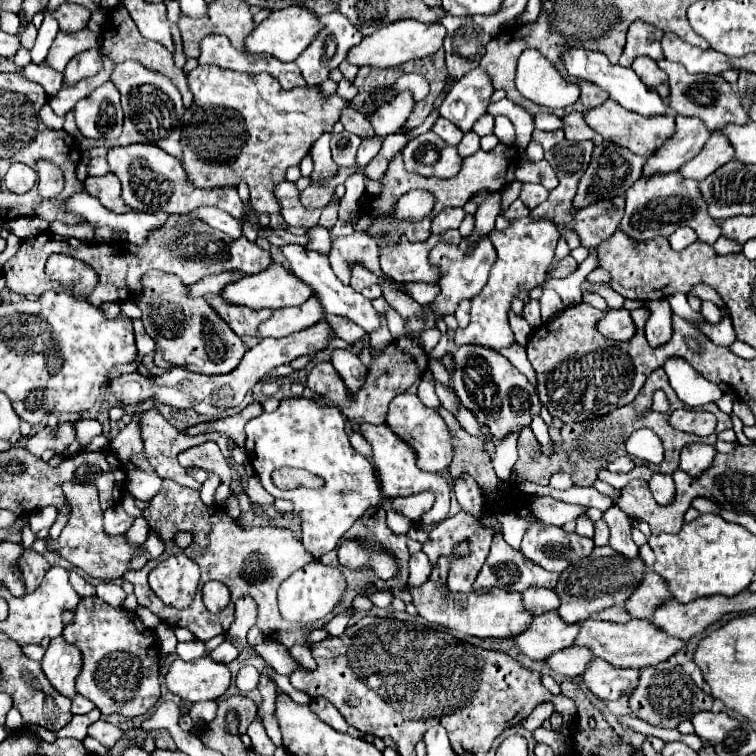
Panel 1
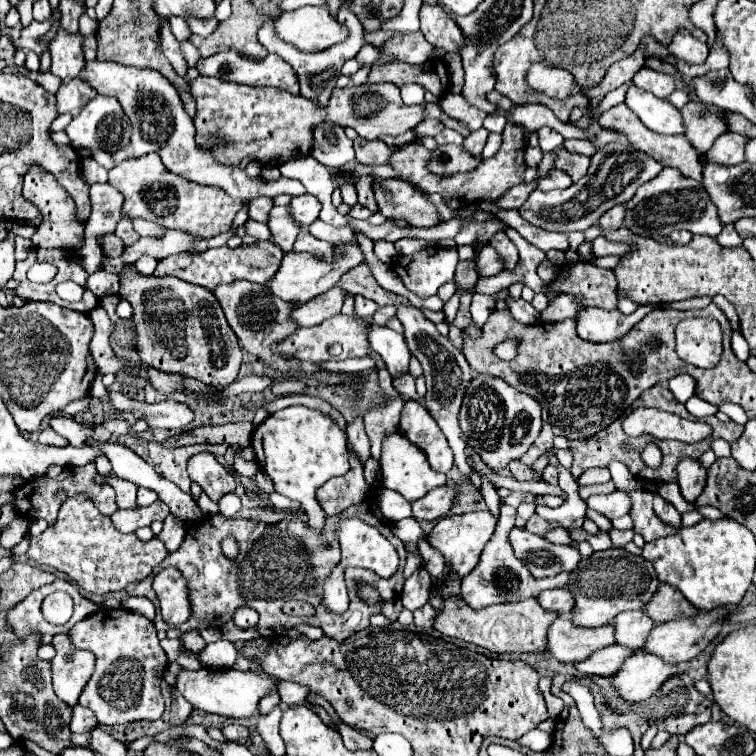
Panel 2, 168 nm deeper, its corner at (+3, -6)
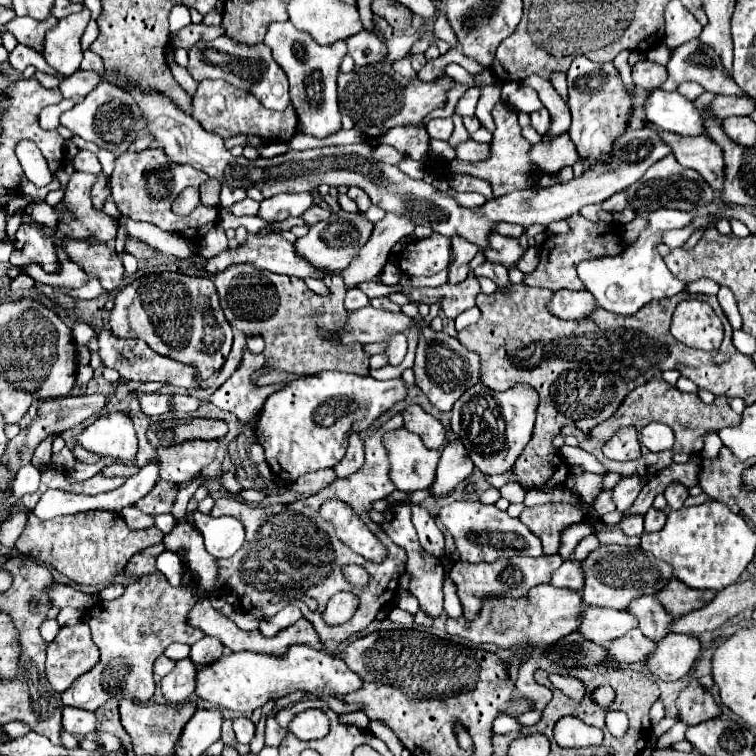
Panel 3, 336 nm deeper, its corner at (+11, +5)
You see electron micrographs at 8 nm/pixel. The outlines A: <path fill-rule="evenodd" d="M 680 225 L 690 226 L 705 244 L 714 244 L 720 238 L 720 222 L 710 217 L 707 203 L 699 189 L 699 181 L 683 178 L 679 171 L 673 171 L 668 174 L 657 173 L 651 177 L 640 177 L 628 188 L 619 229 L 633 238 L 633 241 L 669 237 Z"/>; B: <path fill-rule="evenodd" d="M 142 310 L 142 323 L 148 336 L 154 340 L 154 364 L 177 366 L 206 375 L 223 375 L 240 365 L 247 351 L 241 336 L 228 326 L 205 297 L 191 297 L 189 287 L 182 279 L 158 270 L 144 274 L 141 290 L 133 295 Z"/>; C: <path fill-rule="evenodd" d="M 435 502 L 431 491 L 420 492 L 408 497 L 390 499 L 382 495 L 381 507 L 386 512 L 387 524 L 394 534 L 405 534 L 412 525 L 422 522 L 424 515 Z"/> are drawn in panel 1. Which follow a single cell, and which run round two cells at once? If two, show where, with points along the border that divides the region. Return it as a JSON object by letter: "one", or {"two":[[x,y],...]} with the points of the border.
{"A":"one","B":"one","C":{"two":[[391,499],[391,505],[413,524]]}}

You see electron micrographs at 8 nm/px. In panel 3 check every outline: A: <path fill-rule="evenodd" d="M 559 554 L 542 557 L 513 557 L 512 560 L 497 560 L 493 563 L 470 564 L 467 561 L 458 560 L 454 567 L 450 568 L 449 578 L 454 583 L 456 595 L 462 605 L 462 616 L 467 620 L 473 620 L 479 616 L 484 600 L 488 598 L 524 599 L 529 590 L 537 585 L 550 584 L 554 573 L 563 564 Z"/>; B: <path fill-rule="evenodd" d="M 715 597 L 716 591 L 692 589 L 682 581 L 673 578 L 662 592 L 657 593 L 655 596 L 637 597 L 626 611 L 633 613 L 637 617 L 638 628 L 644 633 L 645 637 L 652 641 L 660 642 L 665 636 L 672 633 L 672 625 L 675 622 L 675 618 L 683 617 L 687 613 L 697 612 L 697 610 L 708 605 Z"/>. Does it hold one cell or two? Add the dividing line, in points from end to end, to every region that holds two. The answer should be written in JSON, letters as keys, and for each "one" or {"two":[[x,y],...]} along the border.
{"A":"one","B":{"two":[[655,596],[664,607],[674,618]]}}

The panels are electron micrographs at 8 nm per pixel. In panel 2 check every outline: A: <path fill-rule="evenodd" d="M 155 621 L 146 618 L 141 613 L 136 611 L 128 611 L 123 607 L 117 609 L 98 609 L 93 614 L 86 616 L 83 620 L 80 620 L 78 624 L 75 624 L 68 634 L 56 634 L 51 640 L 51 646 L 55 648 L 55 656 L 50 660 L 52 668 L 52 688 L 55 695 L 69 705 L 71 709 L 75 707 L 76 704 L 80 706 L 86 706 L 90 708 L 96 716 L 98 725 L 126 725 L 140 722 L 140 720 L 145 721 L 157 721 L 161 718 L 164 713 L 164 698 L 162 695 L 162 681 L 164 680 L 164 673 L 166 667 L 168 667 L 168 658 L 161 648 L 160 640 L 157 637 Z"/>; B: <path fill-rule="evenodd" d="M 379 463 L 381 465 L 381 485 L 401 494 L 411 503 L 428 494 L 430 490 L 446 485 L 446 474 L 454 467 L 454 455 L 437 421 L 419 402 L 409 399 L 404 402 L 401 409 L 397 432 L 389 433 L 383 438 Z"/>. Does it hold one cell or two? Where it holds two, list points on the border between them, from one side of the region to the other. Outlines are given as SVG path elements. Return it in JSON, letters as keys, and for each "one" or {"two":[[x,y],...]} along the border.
{"A":{"two":[[68,634],[75,647],[87,649],[95,659],[92,674],[82,687],[78,703]]},"B":{"two":[[397,433],[413,443],[435,471],[445,474]]}}

